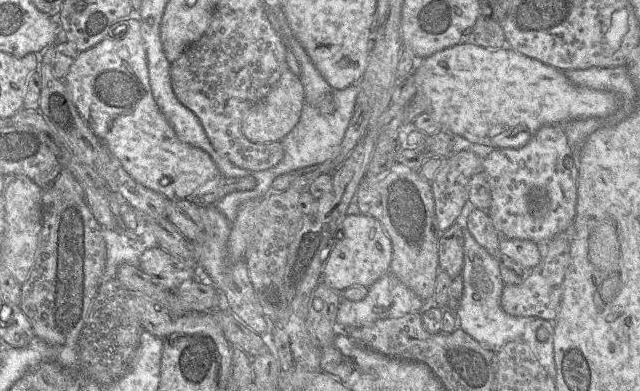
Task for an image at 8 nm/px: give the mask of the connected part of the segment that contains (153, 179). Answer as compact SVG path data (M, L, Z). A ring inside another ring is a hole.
M122 19L114 25L120 22L127 23L126 35L119 40L106 38L79 52L64 82L85 123L136 182L169 200L188 199L194 190L220 175L219 170L204 150L182 142L159 110L149 83L147 56L139 19Z

